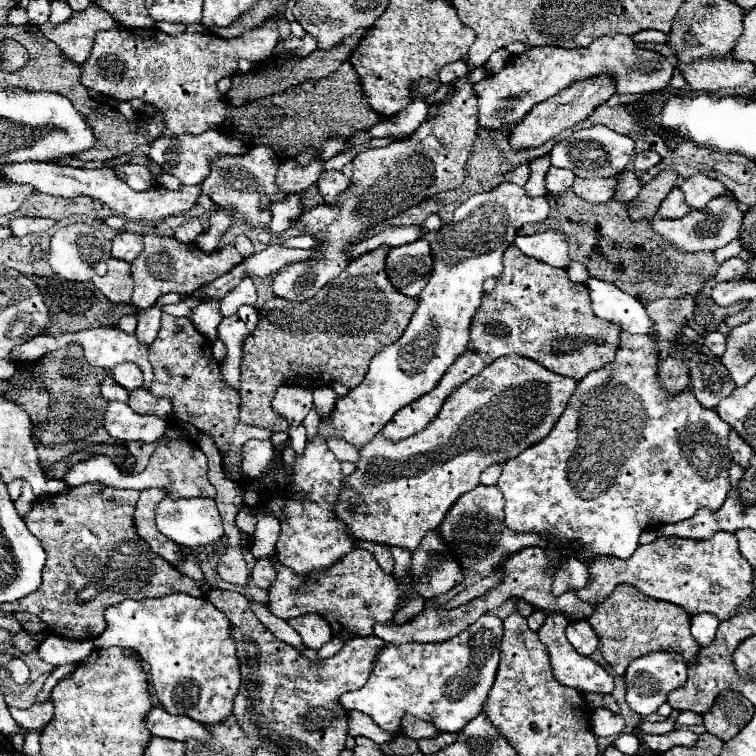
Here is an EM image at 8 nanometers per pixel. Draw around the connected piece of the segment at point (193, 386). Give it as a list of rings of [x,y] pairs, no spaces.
[[[162,314],[162,328],[158,332],[156,342],[152,342],[152,346],[148,348],[148,354],[154,370],[150,392],[158,398],[162,396],[170,398],[178,420],[188,422],[196,426],[200,432],[210,434],[216,448],[220,450],[224,472],[228,472],[228,476],[234,482],[240,482],[240,478],[244,478],[242,474],[244,442],[252,438],[268,440],[272,434],[264,428],[252,428],[238,420],[240,394],[224,384],[218,370],[220,366],[212,356],[212,344],[200,332],[196,332],[196,328],[188,322],[188,318]]]

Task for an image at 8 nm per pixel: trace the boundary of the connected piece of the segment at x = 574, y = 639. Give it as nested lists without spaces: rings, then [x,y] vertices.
[[[586,620],[568,624],[568,628],[566,628],[566,638],[570,640],[570,644],[572,644],[580,654],[586,654],[586,656],[590,656],[590,654],[598,648],[598,642],[600,642],[598,636],[596,636],[596,632],[592,630],[592,626],[590,626]]]

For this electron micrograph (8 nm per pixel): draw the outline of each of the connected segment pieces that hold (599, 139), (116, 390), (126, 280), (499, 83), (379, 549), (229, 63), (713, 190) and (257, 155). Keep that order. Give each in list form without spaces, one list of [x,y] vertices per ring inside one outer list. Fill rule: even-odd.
[[[598,124],[592,128],[578,130],[570,138],[558,142],[550,152],[550,162],[556,168],[572,170],[580,178],[612,178],[626,168],[632,152],[634,152],[634,140],[630,136],[618,134]]]
[[[106,376],[102,382],[102,394],[108,400],[120,400],[120,402],[128,404],[128,392],[122,386],[116,386],[116,382],[110,376]]]
[[[110,258],[108,272],[104,276],[92,278],[92,282],[96,284],[96,288],[100,292],[104,292],[104,296],[108,296],[108,300],[130,302],[134,282],[132,282],[132,274],[130,274],[130,264],[126,264],[124,260]]]
[[[616,34],[602,36],[594,40],[588,48],[568,50],[558,46],[536,46],[528,48],[520,56],[512,56],[498,74],[488,74],[484,80],[474,84],[474,94],[478,98],[478,126],[484,130],[508,132],[536,104],[560,94],[574,82],[596,78],[600,74],[610,74],[614,78],[616,94],[644,94],[652,90],[662,90],[674,74],[674,64],[668,62],[668,58],[664,56],[674,56],[674,49],[668,43],[640,44],[636,46],[630,36]],[[640,44],[648,44],[648,48]]]
[[[360,542],[360,546],[362,548],[366,548],[366,550],[370,550],[372,554],[376,554],[376,560],[378,560],[378,564],[380,564],[380,568],[386,572],[386,574],[394,574],[394,562],[392,562],[392,556],[390,556],[390,550],[388,550],[388,546],[382,546],[382,544],[370,544],[370,542]]]
[[[278,18],[232,40],[204,30],[202,24],[188,26],[180,36],[168,36],[156,28],[98,32],[92,54],[82,64],[82,84],[120,102],[140,98],[152,104],[174,134],[200,134],[220,126],[226,114],[226,102],[216,82],[236,74],[240,58],[256,62],[272,56],[278,38]],[[120,74],[124,74],[124,82],[120,82]]]
[[[690,176],[680,184],[682,184],[680,190],[684,192],[684,200],[692,210],[704,210],[704,206],[710,200],[728,192],[722,182],[712,180],[708,176]]]
[[[256,146],[244,156],[224,156],[212,164],[210,176],[202,182],[202,192],[208,194],[218,206],[232,210],[252,228],[266,228],[272,220],[270,206],[288,198],[284,190],[276,184],[276,154],[268,146]],[[262,194],[268,196],[266,208],[260,206]]]

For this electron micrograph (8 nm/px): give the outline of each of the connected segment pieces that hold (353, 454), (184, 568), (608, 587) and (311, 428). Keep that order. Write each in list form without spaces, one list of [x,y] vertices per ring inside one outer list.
[[[330,438],[328,448],[336,454],[336,458],[340,462],[346,462],[346,460],[348,462],[358,462],[358,458],[360,458],[360,452],[354,446],[350,446],[350,444],[346,444],[344,440],[338,440],[338,438]]]
[[[184,560],[184,562],[180,562],[180,566],[176,566],[176,568],[178,568],[178,570],[182,572],[182,574],[186,574],[186,576],[190,576],[192,580],[196,580],[198,584],[208,584],[198,564],[194,564],[194,562],[190,562],[190,560]]]
[[[718,532],[708,540],[690,538],[656,538],[648,546],[638,546],[630,558],[594,556],[584,562],[588,568],[588,586],[582,588],[580,598],[592,604],[604,602],[612,590],[626,582],[636,586],[642,594],[666,600],[686,608],[690,614],[710,612],[718,620],[728,620],[740,604],[752,596],[752,566],[742,558],[738,540],[732,532]]]
[[[308,412],[308,416],[304,418],[304,428],[306,428],[306,432],[308,432],[308,442],[312,442],[312,440],[318,436],[318,424],[320,424],[318,414]]]

